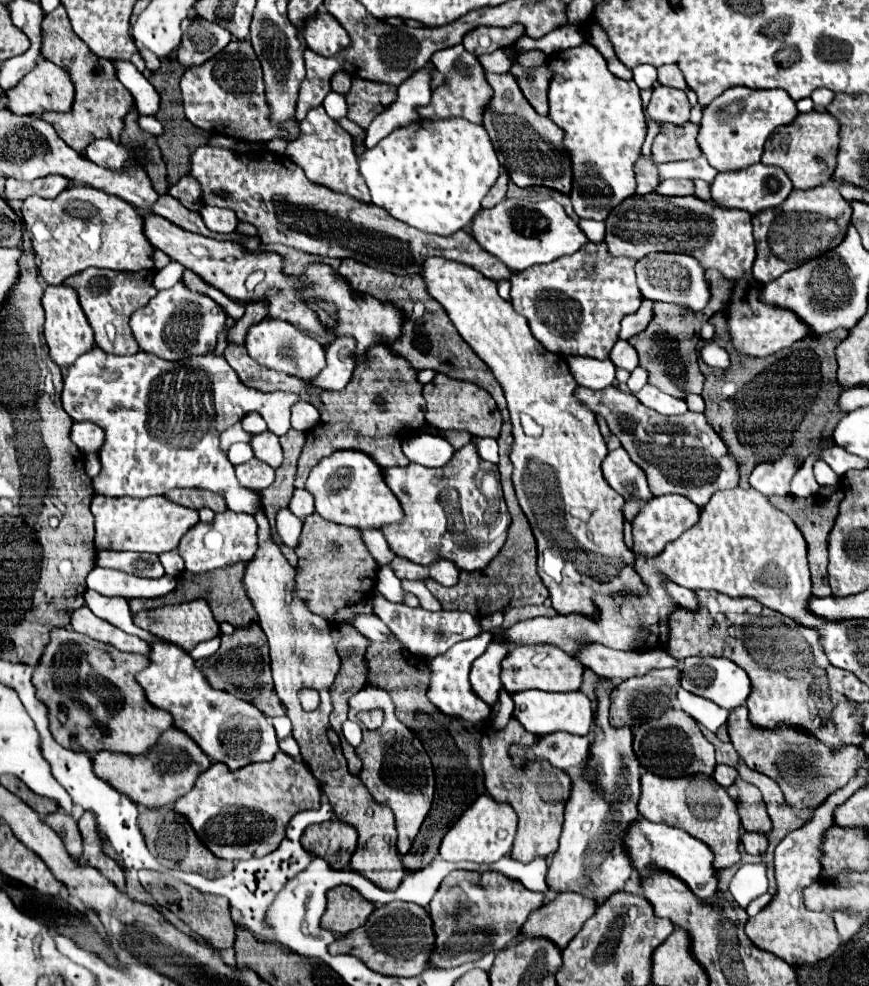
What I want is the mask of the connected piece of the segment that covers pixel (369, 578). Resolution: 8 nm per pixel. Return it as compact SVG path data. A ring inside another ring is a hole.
M319 514L307 516L301 542L297 546L297 594L307 602L307 608L327 620L333 620L341 606L357 604L375 592L377 562L367 552L359 530L341 524L325 522ZM339 546L339 550L335 550Z

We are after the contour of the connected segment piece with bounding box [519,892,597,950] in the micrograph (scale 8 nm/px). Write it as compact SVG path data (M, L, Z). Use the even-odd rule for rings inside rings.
M557 894L557 898L537 908L521 928L519 940L547 938L557 948L565 948L571 938L581 930L583 922L595 912L597 904L581 894Z

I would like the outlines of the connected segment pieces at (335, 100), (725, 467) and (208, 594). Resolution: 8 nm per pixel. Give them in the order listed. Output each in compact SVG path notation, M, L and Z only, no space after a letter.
M329 92L329 94L325 96L325 100L323 100L323 108L327 110L329 118L333 118L333 120L347 116L347 102L345 102L343 94Z
M607 386L603 390L579 388L577 398L607 420L609 430L621 440L631 460L647 474L653 496L681 494L697 506L705 506L715 490L735 488L739 484L737 460L729 454L703 414L687 412L681 416L663 416L643 406L633 394L621 392L617 386Z
M239 562L239 564L233 564L233 566L227 566L227 568L221 568L221 570L213 570L209 574L189 574L189 572L183 572L179 578L177 578L177 584L179 588L175 592L171 592L169 596L161 596L161 598L153 598L153 600L145 600L145 598L137 598L137 600L131 600L131 612L139 612L139 610L145 610L145 608L159 608L159 606L165 606L169 602L173 602L171 598L177 598L181 596L181 600L189 602L189 600L197 600L197 598L203 598L207 600L207 604L213 608L213 614L215 614L215 620L217 622L229 622L231 626L235 628L247 628L251 624L257 624L259 618L257 618L257 612L253 610L251 602L249 602L249 596L245 592L245 586L243 586L243 574L245 574L245 562Z

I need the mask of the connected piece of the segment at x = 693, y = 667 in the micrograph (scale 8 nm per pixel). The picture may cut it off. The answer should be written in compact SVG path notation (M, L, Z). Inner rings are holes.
M691 656L683 660L683 670L681 670L681 686L689 690L691 694L697 694L701 698L707 698L715 702L717 706L725 710L733 710L741 704L747 702L747 696L751 694L751 682L737 664L729 662L727 658L701 658L701 656Z

